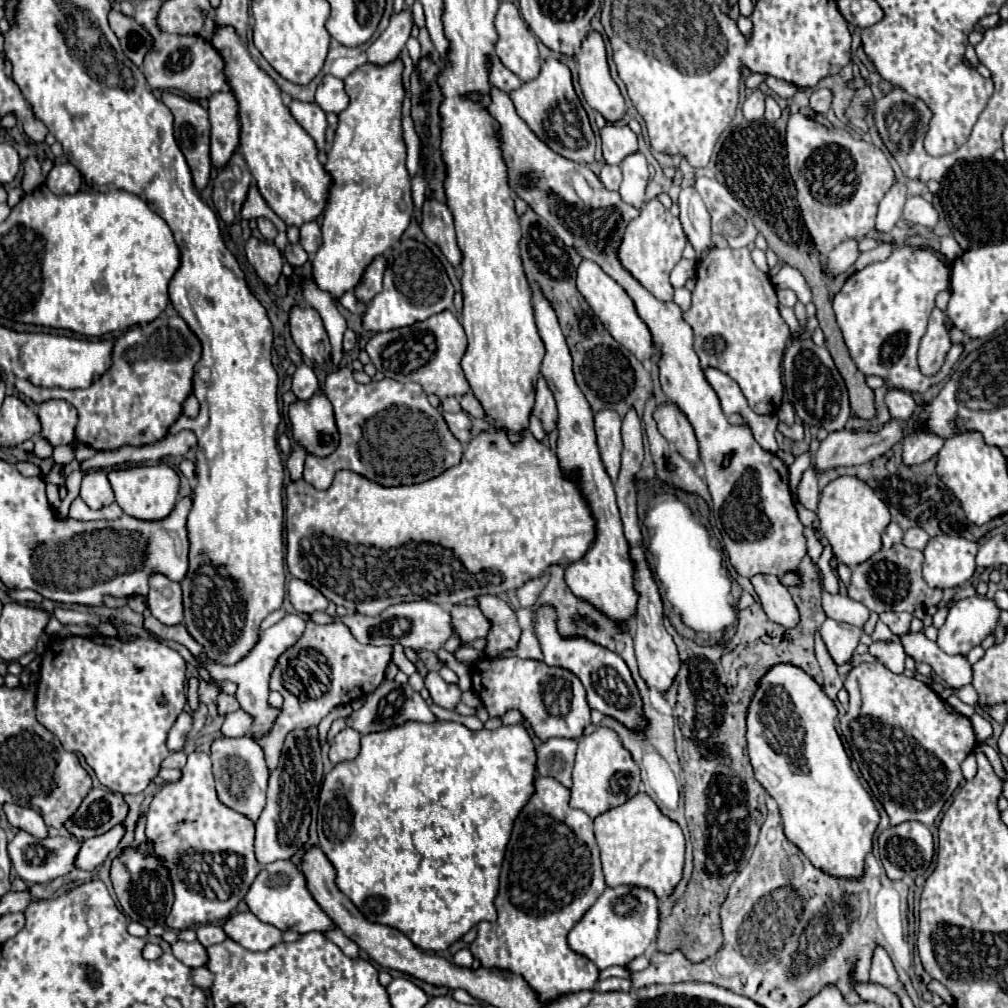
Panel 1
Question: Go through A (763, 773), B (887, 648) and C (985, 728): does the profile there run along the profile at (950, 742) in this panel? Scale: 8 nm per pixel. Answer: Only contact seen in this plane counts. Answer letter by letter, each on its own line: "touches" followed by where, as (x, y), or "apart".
A: touches (838, 728)
B: touches (889, 669)
C: touches (973, 730)

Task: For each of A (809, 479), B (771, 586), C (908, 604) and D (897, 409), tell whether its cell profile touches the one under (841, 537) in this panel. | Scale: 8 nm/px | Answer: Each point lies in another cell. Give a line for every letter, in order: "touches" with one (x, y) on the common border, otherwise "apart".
A: touches (818, 501)
B: apart
C: touches (868, 558)
D: apart

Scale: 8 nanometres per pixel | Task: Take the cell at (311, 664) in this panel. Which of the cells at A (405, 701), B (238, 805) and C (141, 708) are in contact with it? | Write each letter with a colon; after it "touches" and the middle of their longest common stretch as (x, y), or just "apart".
A: touches (375, 687)
B: touches (264, 755)
C: apart

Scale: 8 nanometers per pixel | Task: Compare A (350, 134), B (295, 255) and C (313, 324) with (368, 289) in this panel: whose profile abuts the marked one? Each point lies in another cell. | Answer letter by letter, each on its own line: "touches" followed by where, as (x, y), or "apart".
A: touches (365, 269)
B: apart
C: apart

